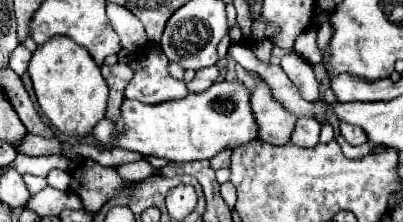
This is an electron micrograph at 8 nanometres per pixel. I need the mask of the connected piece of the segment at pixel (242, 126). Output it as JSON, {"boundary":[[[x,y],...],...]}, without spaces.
{"boundary":[[[219,81],[205,93],[189,93],[185,101],[169,101],[165,105],[143,105],[141,101],[125,99],[121,117],[125,119],[125,135],[117,141],[111,139],[111,123],[107,117],[93,129],[93,135],[103,147],[113,145],[179,163],[211,159],[223,149],[233,149],[259,137],[259,127],[251,109],[251,91],[239,81]]]}

